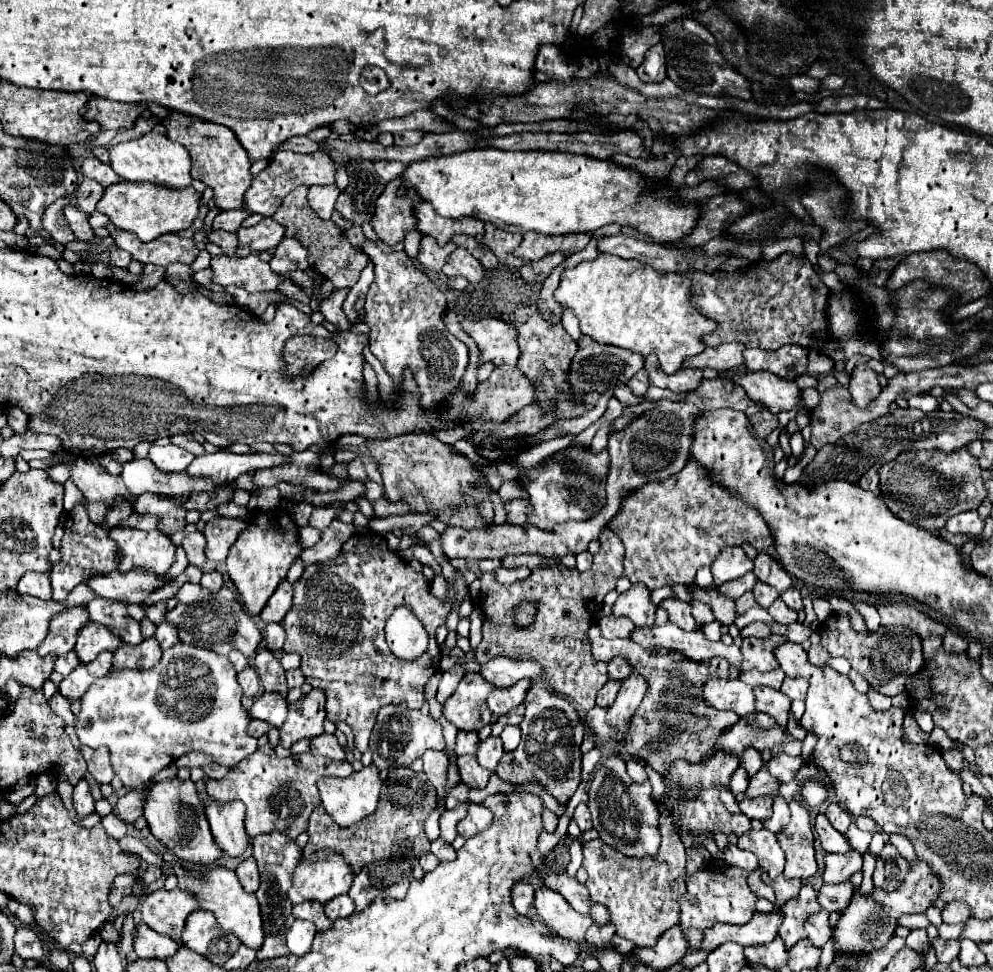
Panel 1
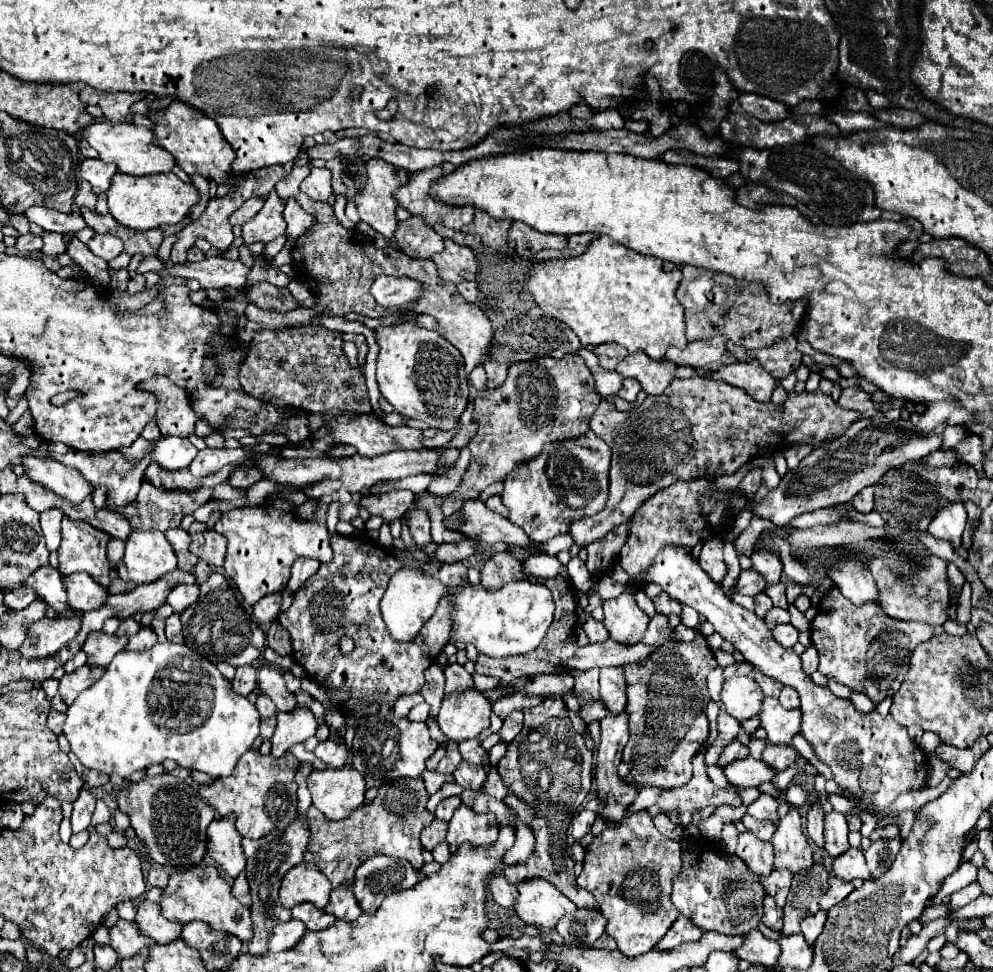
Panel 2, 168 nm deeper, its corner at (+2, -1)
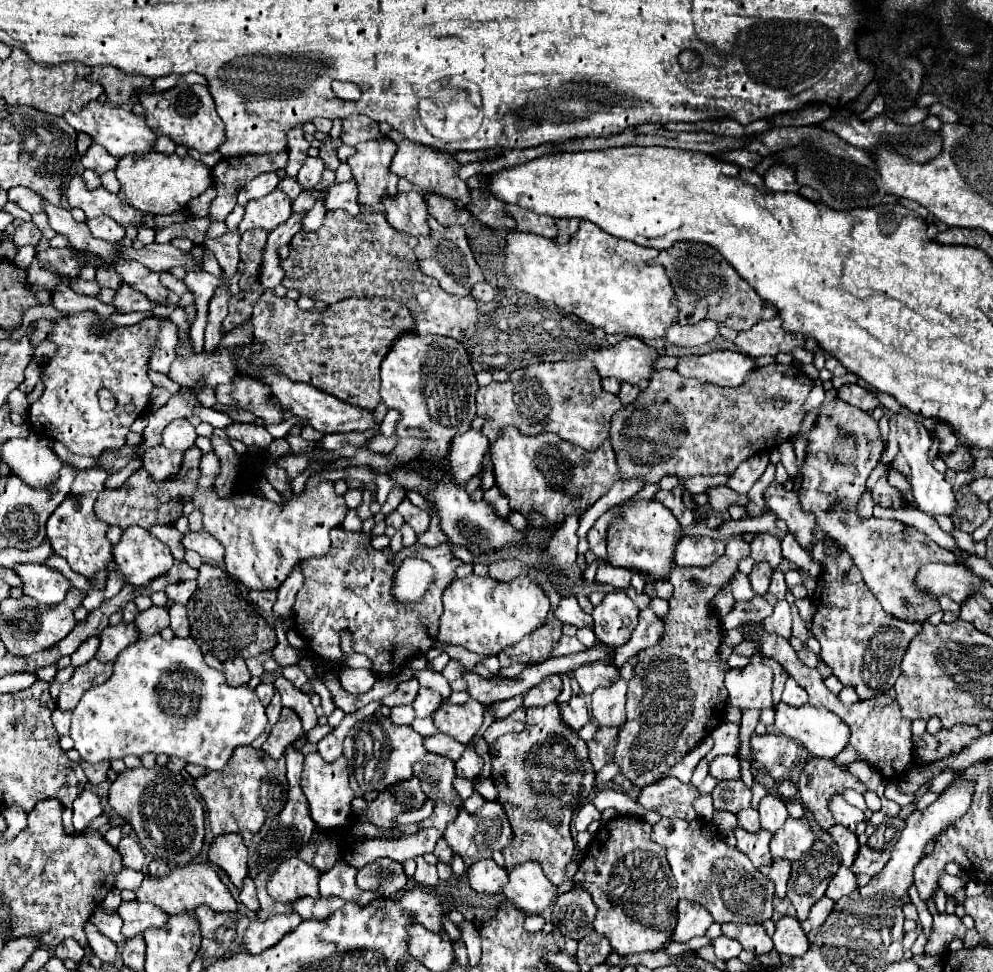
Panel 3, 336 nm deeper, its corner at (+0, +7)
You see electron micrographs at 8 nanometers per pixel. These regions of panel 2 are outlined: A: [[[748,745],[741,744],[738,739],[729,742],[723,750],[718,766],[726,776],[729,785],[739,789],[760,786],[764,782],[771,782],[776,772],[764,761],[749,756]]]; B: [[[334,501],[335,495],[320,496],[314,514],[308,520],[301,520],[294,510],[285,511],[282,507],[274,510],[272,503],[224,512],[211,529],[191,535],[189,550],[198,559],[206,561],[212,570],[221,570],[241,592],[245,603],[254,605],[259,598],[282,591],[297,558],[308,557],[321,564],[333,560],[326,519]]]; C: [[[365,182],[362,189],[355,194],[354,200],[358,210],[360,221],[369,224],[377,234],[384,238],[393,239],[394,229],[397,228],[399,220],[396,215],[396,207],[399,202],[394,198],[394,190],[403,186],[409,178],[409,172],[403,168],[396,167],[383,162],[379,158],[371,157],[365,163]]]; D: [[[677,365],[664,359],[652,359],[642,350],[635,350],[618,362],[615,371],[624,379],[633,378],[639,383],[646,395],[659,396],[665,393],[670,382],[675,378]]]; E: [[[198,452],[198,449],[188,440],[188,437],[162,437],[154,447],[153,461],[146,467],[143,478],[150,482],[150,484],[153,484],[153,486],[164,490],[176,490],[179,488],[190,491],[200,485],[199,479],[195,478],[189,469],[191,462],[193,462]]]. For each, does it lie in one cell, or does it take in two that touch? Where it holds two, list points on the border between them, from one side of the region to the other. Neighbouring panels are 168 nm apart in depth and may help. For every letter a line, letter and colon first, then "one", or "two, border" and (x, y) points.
A: two, border (748, 756), (729, 761), (721, 766)
B: two, border (210, 529), (217, 531), (226, 541), (226, 551), (221, 570)
C: one
D: one
E: two, border (152, 461), (156, 461), (168, 470), (188, 467)

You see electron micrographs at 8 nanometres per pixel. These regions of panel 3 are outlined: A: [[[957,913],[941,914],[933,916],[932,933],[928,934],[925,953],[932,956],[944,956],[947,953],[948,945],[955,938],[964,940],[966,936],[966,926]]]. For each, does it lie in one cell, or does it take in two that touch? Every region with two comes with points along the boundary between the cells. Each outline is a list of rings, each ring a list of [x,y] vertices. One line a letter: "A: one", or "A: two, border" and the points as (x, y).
A: one

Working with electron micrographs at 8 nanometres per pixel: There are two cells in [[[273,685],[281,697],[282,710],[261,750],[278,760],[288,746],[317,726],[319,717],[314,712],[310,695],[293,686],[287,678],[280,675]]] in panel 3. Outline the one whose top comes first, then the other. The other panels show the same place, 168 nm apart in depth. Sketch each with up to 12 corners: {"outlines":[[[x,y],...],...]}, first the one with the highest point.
{"outlines":[[[282,675],[273,685],[305,733],[317,726],[310,695]],[[282,707],[261,750],[278,760],[304,736],[300,716]]]}

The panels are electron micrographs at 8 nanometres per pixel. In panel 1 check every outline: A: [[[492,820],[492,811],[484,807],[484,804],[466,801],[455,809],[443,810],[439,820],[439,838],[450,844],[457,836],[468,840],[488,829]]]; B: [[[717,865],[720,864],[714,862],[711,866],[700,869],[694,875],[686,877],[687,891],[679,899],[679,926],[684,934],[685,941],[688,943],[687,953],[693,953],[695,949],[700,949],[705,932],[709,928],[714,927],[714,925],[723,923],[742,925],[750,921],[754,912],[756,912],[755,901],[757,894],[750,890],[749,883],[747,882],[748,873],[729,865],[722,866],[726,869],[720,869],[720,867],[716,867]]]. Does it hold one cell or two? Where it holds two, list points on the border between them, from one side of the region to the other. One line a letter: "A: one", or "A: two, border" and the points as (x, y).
A: two, border (470, 803), (465, 817), (456, 826), (459, 835)
B: one

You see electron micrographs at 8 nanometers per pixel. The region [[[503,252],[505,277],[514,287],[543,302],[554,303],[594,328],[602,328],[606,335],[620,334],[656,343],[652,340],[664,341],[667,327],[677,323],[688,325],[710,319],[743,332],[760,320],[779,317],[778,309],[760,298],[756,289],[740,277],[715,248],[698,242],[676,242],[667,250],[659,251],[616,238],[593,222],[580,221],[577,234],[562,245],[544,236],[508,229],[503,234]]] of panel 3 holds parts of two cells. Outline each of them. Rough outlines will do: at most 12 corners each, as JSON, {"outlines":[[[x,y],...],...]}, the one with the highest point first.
{"outlines":[[[508,229],[505,277],[606,335],[678,323],[660,251]],[[676,242],[657,261],[678,323],[740,332],[779,317],[715,248]]]}

